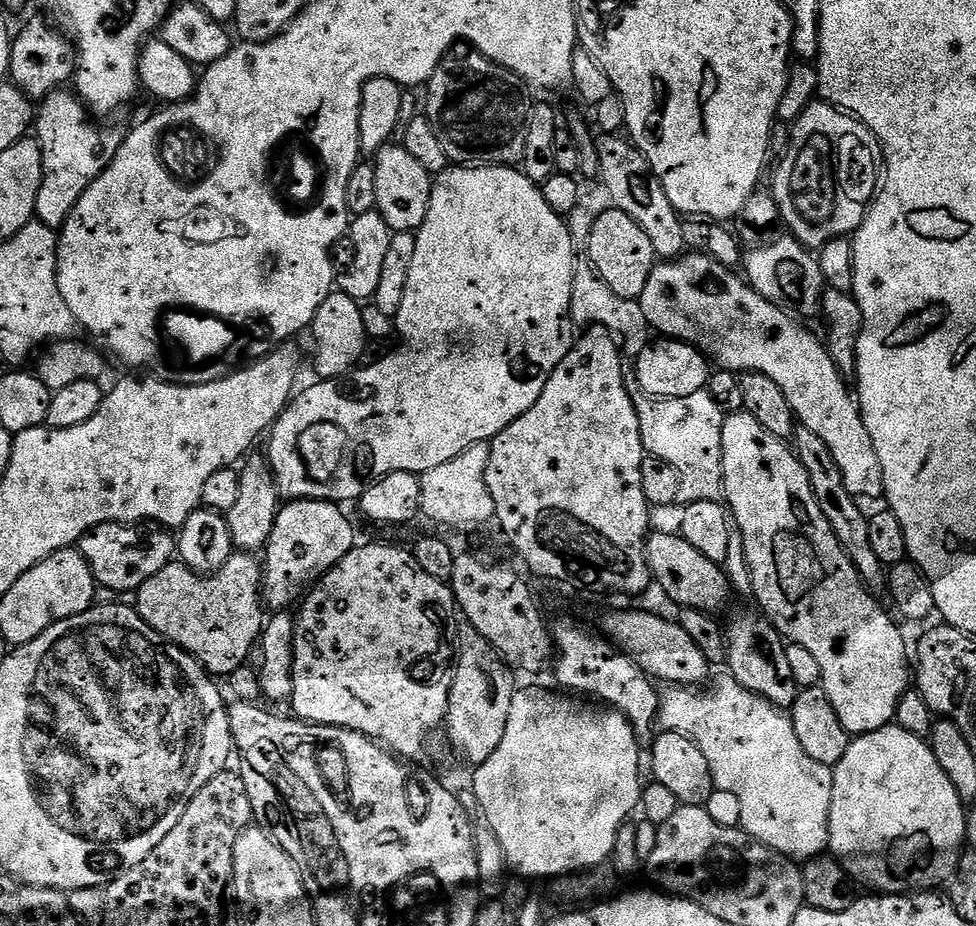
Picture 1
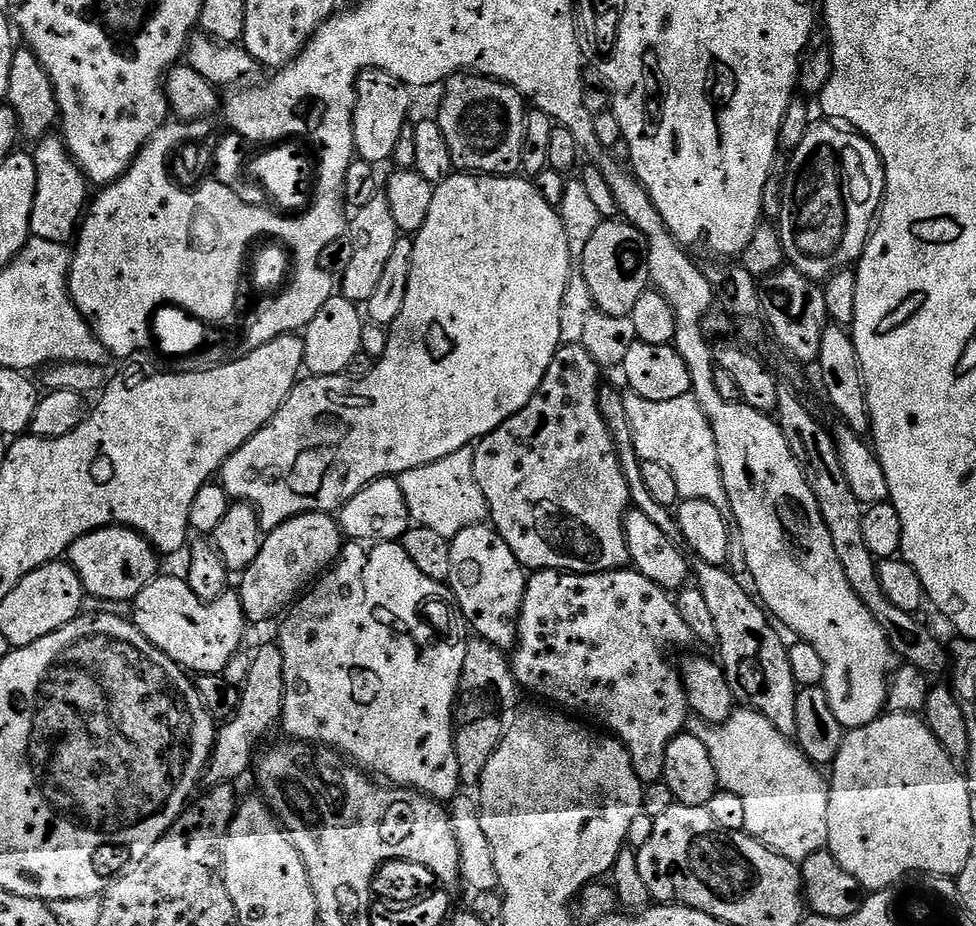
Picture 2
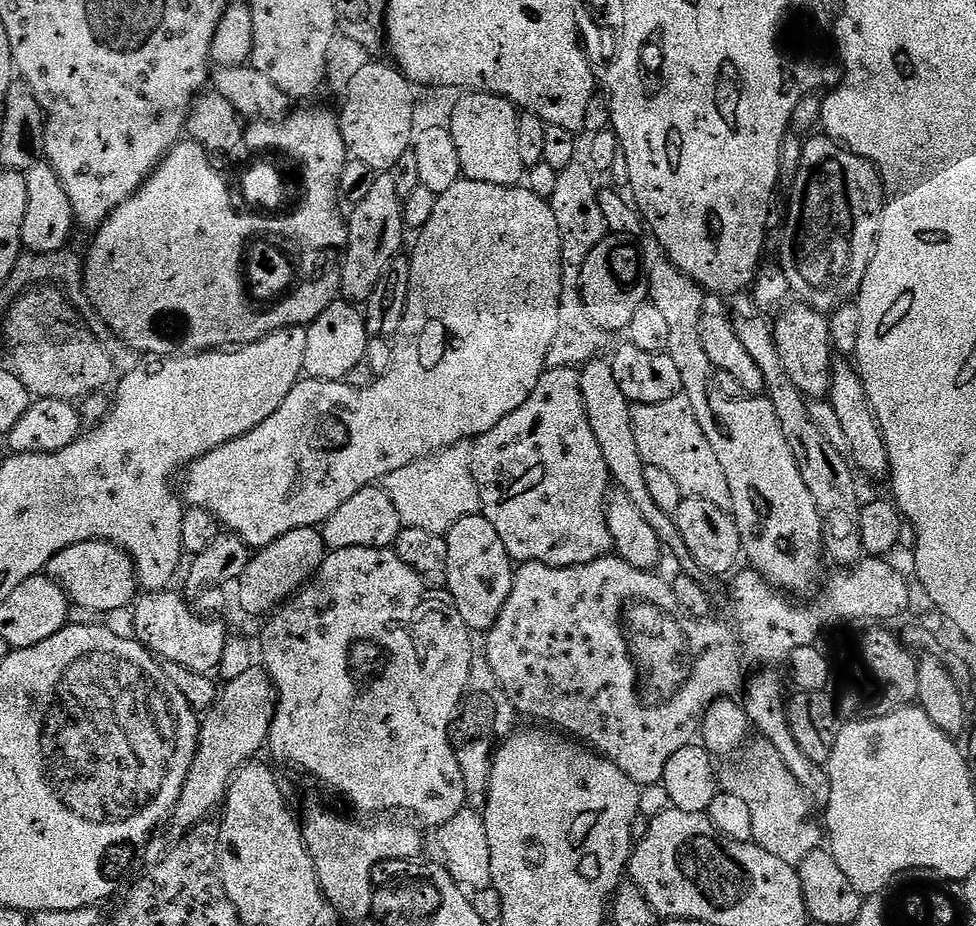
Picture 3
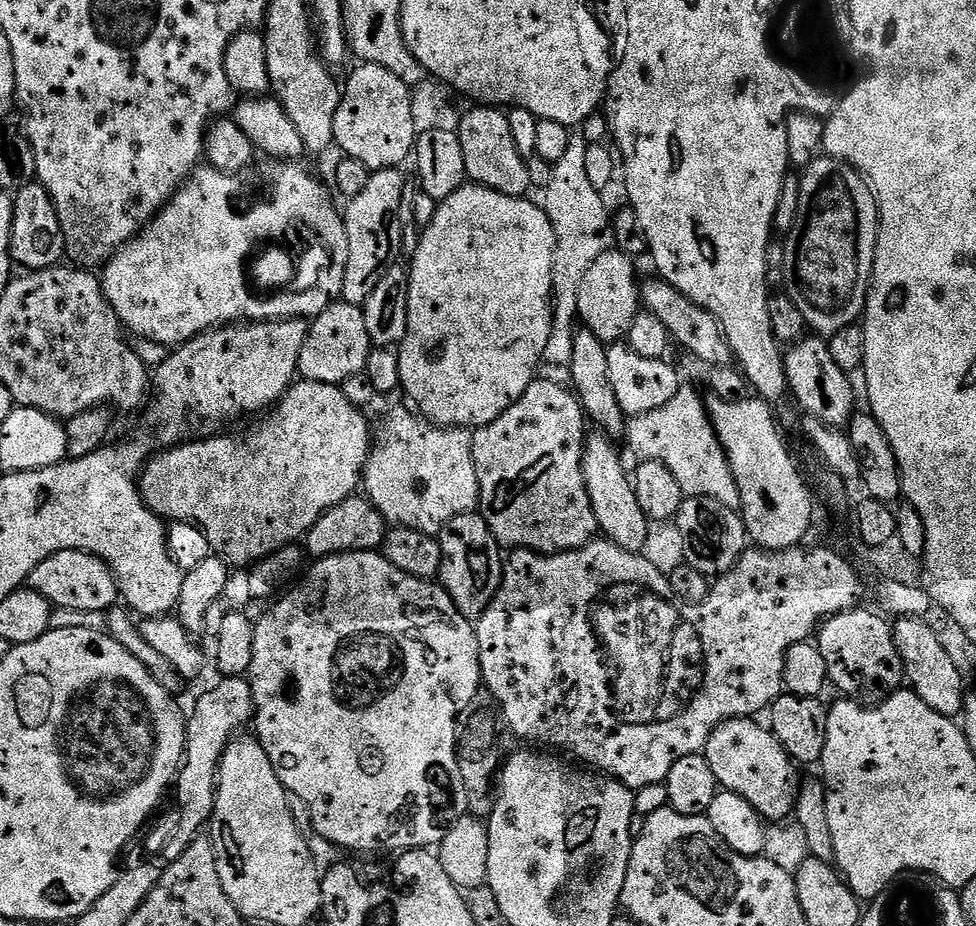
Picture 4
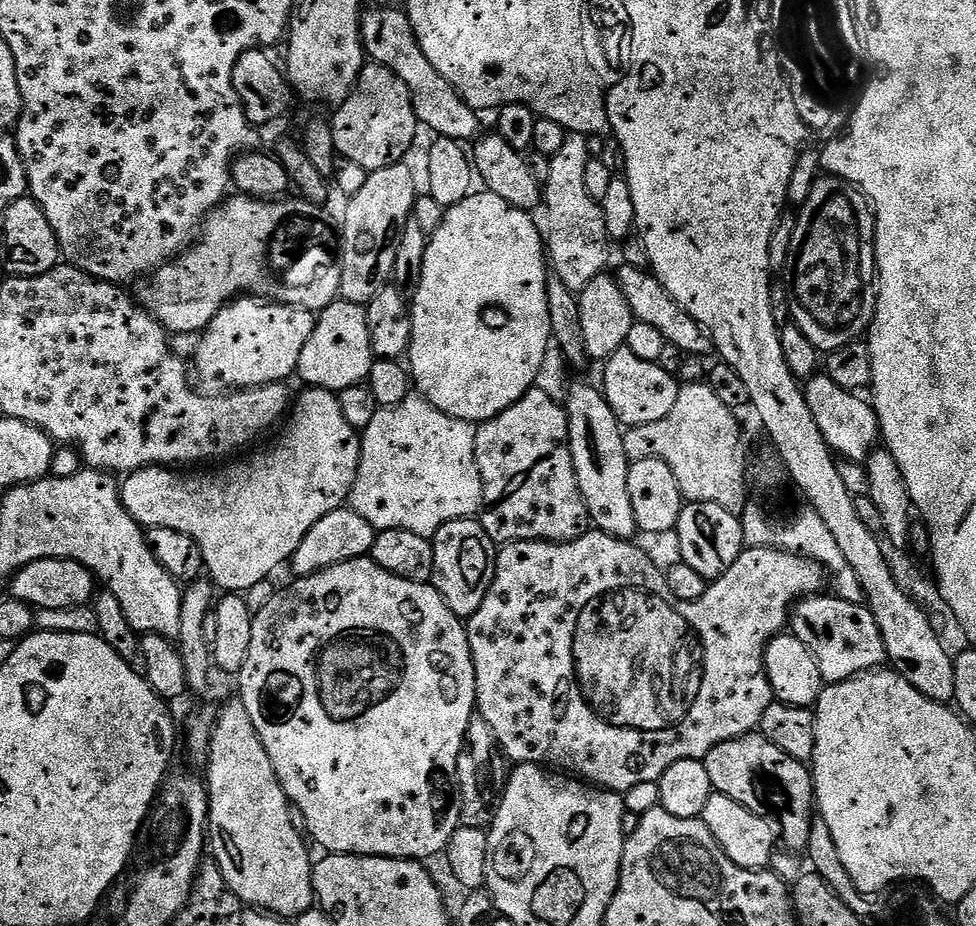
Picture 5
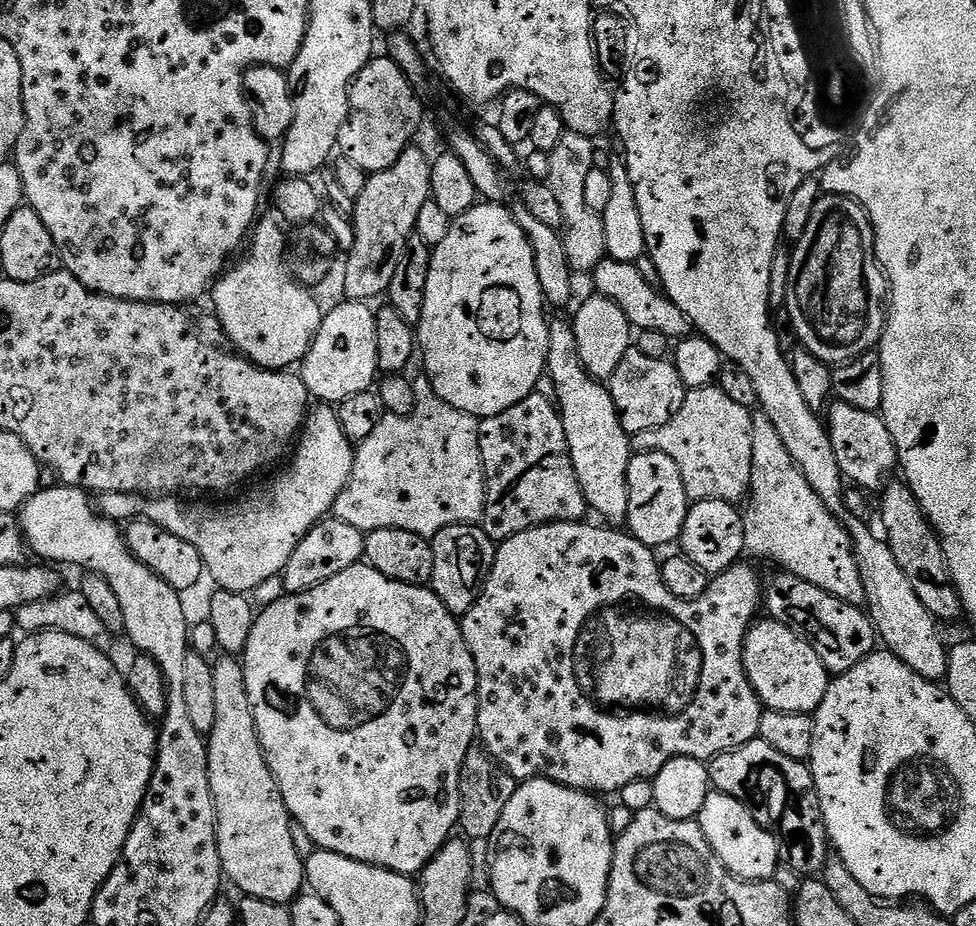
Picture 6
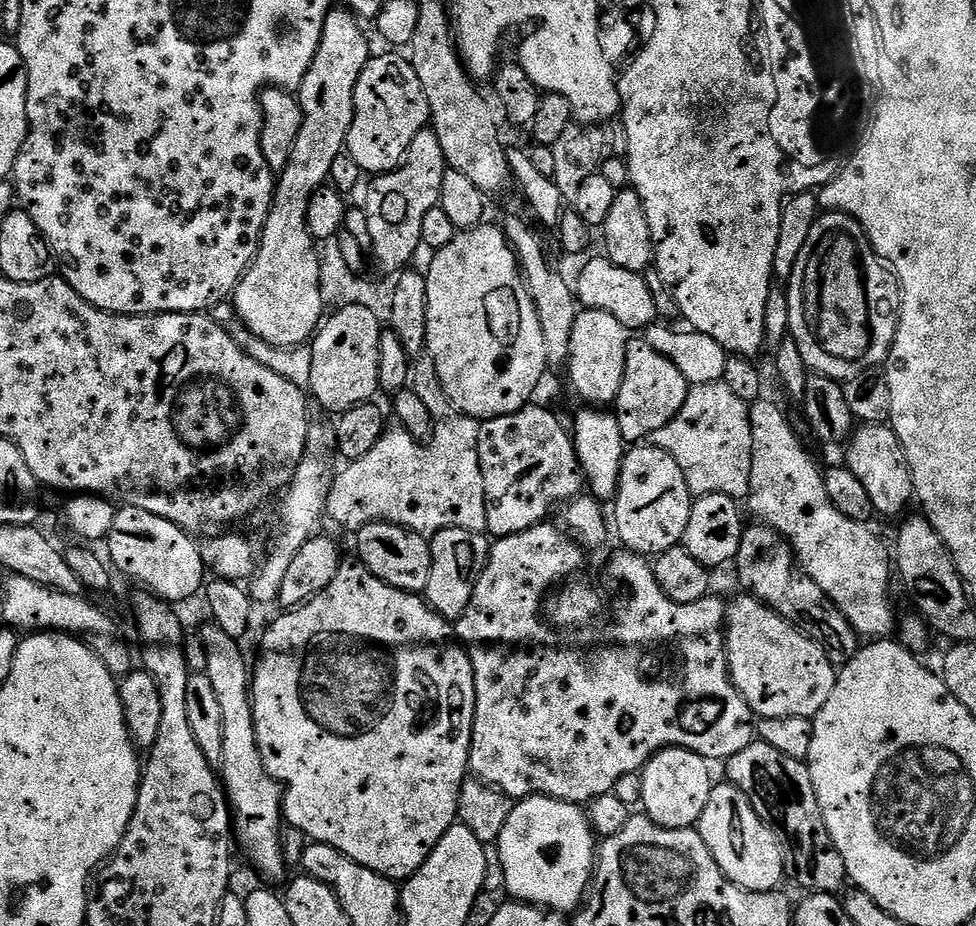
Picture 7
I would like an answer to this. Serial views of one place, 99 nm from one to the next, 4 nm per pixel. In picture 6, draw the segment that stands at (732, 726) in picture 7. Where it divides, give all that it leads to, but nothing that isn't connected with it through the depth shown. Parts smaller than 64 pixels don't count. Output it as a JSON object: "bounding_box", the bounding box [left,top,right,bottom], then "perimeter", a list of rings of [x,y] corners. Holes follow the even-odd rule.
{"bounding_box":[462,520,762,794],"perimeter":[[[559,520],[553,524],[539,524],[530,530],[522,530],[510,538],[499,541],[496,549],[496,557],[490,566],[490,574],[486,578],[484,588],[480,591],[478,602],[474,602],[474,606],[470,606],[470,610],[466,615],[464,615],[464,617],[462,617],[464,641],[470,650],[470,654],[474,658],[474,666],[476,667],[476,730],[479,743],[489,754],[492,755],[492,758],[496,761],[497,765],[499,765],[499,767],[503,769],[509,777],[511,777],[511,779],[517,782],[523,782],[526,780],[553,780],[567,788],[579,788],[581,792],[589,794],[601,794],[600,792],[612,792],[612,794],[616,794],[619,793],[622,786],[626,786],[629,782],[634,782],[635,780],[652,780],[658,774],[658,770],[662,770],[662,766],[666,766],[666,762],[670,762],[679,756],[710,762],[714,757],[721,756],[723,752],[729,752],[738,746],[742,746],[746,742],[757,739],[760,735],[760,714],[762,711],[762,705],[758,698],[758,694],[752,689],[752,683],[748,681],[748,675],[744,669],[744,639],[746,638],[748,629],[752,627],[754,621],[762,612],[762,580],[760,584],[759,574],[756,573],[750,565],[744,564],[745,562],[737,562],[733,564],[732,567],[727,568],[725,572],[720,573],[720,575],[711,577],[708,589],[706,589],[697,600],[674,598],[674,594],[670,594],[670,590],[666,590],[666,582],[662,582],[662,574],[660,573],[661,561],[659,559],[656,560],[657,553],[655,551],[649,550],[646,545],[642,542],[638,542],[627,531],[621,530],[619,527],[600,526],[604,528],[595,528],[594,525],[588,523],[589,522]],[[576,660],[706,660],[706,666],[704,666],[704,676],[702,676],[702,688],[700,688],[700,694],[698,694],[694,706],[690,708],[690,712],[686,712],[686,714],[682,716],[682,720],[670,720],[670,722],[656,724],[654,718],[646,718],[646,716],[642,716],[640,722],[608,722],[606,716],[598,716],[598,714],[592,710],[592,704],[590,704],[590,702],[592,702],[592,696],[586,694],[586,690],[582,688],[582,682],[580,682],[580,676],[578,676],[578,664],[576,664]]]}

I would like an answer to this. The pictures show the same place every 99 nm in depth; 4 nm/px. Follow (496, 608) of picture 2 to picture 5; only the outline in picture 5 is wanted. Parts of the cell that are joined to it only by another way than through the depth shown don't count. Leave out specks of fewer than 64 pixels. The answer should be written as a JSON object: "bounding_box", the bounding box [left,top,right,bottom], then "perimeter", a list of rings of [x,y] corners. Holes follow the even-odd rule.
{"bounding_box":[430,518,496,616],"perimeter":[[[469,518],[446,522],[446,526],[442,526],[431,537],[431,542],[434,550],[434,574],[430,581],[432,587],[442,594],[446,606],[450,606],[456,616],[473,616],[478,606],[482,606],[482,598],[486,598],[486,590],[490,590],[496,577],[496,541],[486,534],[479,519]]]}

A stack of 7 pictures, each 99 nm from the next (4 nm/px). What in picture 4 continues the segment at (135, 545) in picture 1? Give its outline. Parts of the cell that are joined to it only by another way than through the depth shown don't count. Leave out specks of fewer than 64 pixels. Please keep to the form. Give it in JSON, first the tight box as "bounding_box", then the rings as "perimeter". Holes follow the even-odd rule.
{"bounding_box":[27,550,120,613],"perimeter":[[[58,550],[58,554],[50,554],[46,562],[38,562],[28,576],[27,587],[46,598],[53,609],[94,610],[107,613],[109,608],[117,607],[120,591],[116,585],[114,574],[104,560],[99,560],[92,552],[82,550]]]}

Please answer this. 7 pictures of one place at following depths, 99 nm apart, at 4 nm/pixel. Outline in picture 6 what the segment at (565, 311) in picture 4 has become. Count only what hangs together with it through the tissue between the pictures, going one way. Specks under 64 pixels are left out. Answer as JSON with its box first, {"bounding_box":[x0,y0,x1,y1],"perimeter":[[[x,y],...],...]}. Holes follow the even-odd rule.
{"bounding_box":[546,130,606,273],"perimeter":[[[565,130],[562,134],[562,142],[554,146],[554,150],[548,153],[550,158],[550,174],[546,181],[550,190],[554,190],[554,199],[558,206],[562,206],[562,218],[564,226],[562,235],[566,246],[566,258],[570,258],[570,266],[577,273],[591,273],[606,259],[606,234],[603,228],[603,215],[590,206],[586,206],[585,187],[586,178],[590,170],[597,167],[596,148],[593,137],[583,136],[577,132]]]}

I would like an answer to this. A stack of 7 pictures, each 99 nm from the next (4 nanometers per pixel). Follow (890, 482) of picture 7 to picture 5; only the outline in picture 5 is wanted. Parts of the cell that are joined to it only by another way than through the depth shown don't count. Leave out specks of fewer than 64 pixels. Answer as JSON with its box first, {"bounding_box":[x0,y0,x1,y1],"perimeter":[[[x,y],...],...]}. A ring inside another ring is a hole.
{"bounding_box":[803,374,882,461],"perimeter":[[[827,374],[813,376],[803,385],[803,389],[806,402],[810,406],[810,414],[814,414],[814,422],[818,422],[818,430],[822,430],[822,438],[826,438],[833,453],[841,461],[867,461],[869,454],[882,440],[880,423],[871,403],[863,395],[842,390],[842,386],[838,386],[838,382],[834,382],[834,378]]]}

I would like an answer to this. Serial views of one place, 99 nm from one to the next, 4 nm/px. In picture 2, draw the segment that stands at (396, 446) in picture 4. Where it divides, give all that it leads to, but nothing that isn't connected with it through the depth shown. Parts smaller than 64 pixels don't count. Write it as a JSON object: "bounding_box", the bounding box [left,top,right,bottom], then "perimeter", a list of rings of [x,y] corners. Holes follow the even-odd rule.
{"bounding_box":[398,446,489,542],"perimeter":[[[472,446],[454,450],[446,458],[432,460],[426,466],[418,466],[418,470],[406,470],[398,477],[413,525],[434,530],[451,542],[462,530],[489,519],[488,503],[474,478],[475,453]]]}

